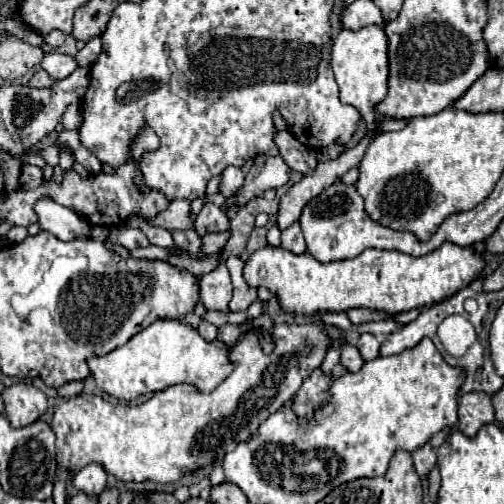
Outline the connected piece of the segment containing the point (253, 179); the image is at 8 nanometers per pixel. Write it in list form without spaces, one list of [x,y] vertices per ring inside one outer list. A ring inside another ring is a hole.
[[[257,156],[253,162],[253,168],[249,170],[249,174],[245,176],[245,186],[243,190],[229,198],[229,202],[239,202],[241,206],[245,206],[247,202],[251,202],[253,198],[261,196],[267,188],[281,188],[285,184],[289,184],[291,180],[291,168],[287,166],[287,162],[283,162],[281,156]]]

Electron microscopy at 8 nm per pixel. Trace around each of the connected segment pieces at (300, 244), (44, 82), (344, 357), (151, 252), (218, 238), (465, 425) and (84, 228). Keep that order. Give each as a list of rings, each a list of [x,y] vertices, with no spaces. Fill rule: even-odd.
[[[295,222],[291,224],[287,230],[283,230],[281,234],[281,246],[293,254],[303,254],[307,250],[307,244],[305,244],[305,238],[303,238],[303,232],[301,232],[301,226]]]
[[[39,68],[33,74],[33,78],[29,80],[29,86],[35,86],[35,88],[45,88],[45,86],[51,86],[51,84],[53,84],[53,78],[43,68]]]
[[[347,344],[341,352],[341,364],[347,368],[347,372],[357,372],[363,366],[361,354],[353,344]]]
[[[147,246],[147,248],[135,248],[131,252],[135,258],[145,258],[145,260],[167,260],[171,254],[159,246]]]
[[[223,230],[223,232],[217,232],[217,234],[205,234],[201,238],[203,240],[203,252],[207,252],[207,254],[219,252],[227,244],[229,236],[231,236],[231,230]]]
[[[469,392],[461,396],[459,404],[459,422],[457,430],[465,436],[473,438],[481,426],[495,422],[495,412],[491,404],[491,396],[483,392]]]
[[[43,198],[35,204],[35,212],[39,216],[39,226],[45,232],[55,234],[59,240],[75,240],[91,236],[91,224],[77,216],[73,210],[53,202],[51,198]]]

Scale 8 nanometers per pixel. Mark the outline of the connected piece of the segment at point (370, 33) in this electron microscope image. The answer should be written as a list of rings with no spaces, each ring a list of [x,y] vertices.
[[[365,26],[365,28],[357,30],[357,32],[353,32],[353,30],[341,30],[341,34],[333,42],[331,68],[333,68],[335,80],[339,84],[339,100],[343,104],[355,106],[363,114],[363,120],[367,122],[367,128],[369,130],[375,128],[377,116],[375,116],[375,110],[373,108],[387,94],[387,74],[389,74],[389,64],[387,64],[387,36],[385,36],[383,28],[379,28],[379,26]]]

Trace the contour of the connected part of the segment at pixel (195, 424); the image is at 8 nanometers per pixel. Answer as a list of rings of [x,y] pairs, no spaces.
[[[275,324],[269,334],[275,342],[275,350],[271,354],[263,352],[255,330],[245,334],[245,338],[237,342],[229,352],[229,360],[233,360],[235,364],[233,372],[209,394],[193,390],[191,384],[177,384],[167,390],[155,392],[153,398],[137,406],[111,404],[105,398],[91,394],[77,394],[65,400],[55,408],[55,416],[51,422],[51,428],[57,436],[57,462],[75,472],[91,462],[99,462],[119,480],[153,480],[165,484],[177,482],[183,474],[193,472],[201,466],[223,460],[227,450],[233,450],[237,442],[247,440],[269,414],[273,414],[293,398],[299,386],[307,380],[307,374],[321,366],[329,348],[343,348],[347,344],[345,336],[331,338],[329,332],[319,324]]]

